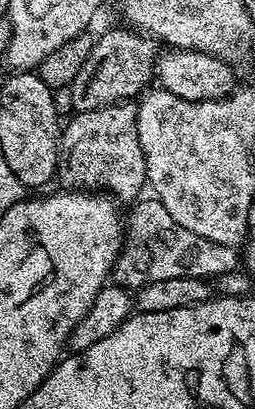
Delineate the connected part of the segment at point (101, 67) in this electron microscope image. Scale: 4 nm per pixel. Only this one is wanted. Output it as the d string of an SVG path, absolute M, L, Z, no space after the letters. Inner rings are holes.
M126 26L121 27L95 39L92 54L88 54L84 66L80 66L80 74L76 74L76 78L70 83L75 113L96 110L107 104L133 101L151 87L155 79L155 64L160 55L160 45L151 36Z

